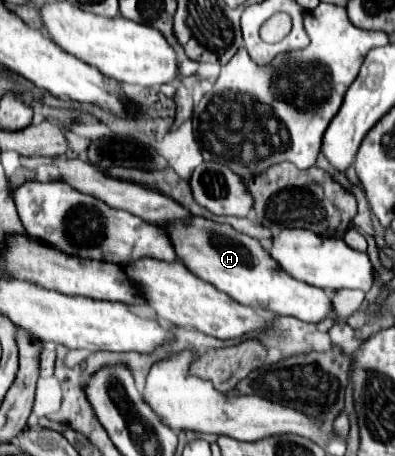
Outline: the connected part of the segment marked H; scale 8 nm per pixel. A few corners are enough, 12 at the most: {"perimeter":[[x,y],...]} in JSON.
{"perimeter":[[233,227],[167,229],[179,261],[235,301],[307,323],[335,317]]}

